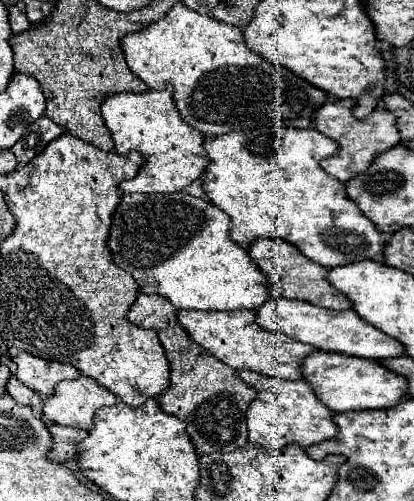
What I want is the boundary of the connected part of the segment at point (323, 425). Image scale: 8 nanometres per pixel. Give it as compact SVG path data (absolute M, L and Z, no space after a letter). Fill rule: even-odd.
M241 368L235 374L257 392L255 400L247 408L247 430L253 446L259 446L267 454L277 454L277 450L291 444L307 448L311 444L335 438L337 426L333 426L331 410L321 404L305 380L281 380L251 372L247 368Z

